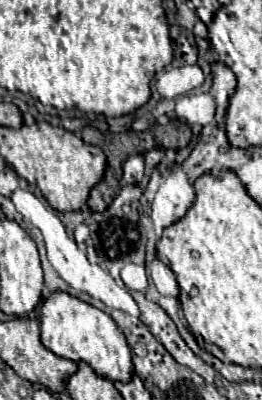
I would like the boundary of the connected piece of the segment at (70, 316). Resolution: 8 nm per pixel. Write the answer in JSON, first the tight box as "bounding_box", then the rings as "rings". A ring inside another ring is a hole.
{"bounding_box":[40,293,134,383],"rings":[[[52,293],[42,303],[42,315],[40,315],[40,331],[42,331],[42,345],[50,349],[54,355],[70,359],[74,363],[84,361],[88,363],[96,375],[110,379],[112,383],[130,383],[134,375],[134,363],[132,363],[132,349],[126,343],[124,333],[118,329],[114,319],[76,299],[68,293]]]}

